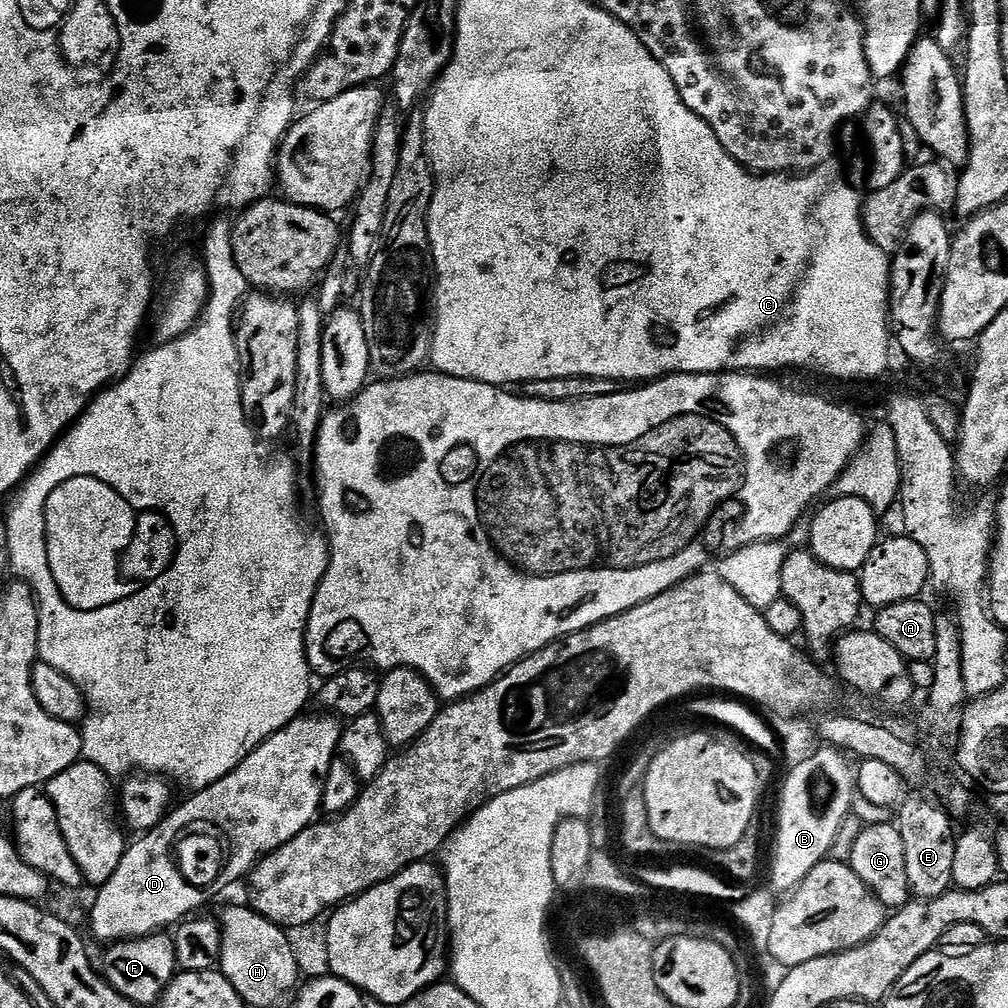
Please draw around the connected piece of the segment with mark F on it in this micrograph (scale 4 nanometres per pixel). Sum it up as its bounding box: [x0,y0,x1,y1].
[98,934,178,1006]

